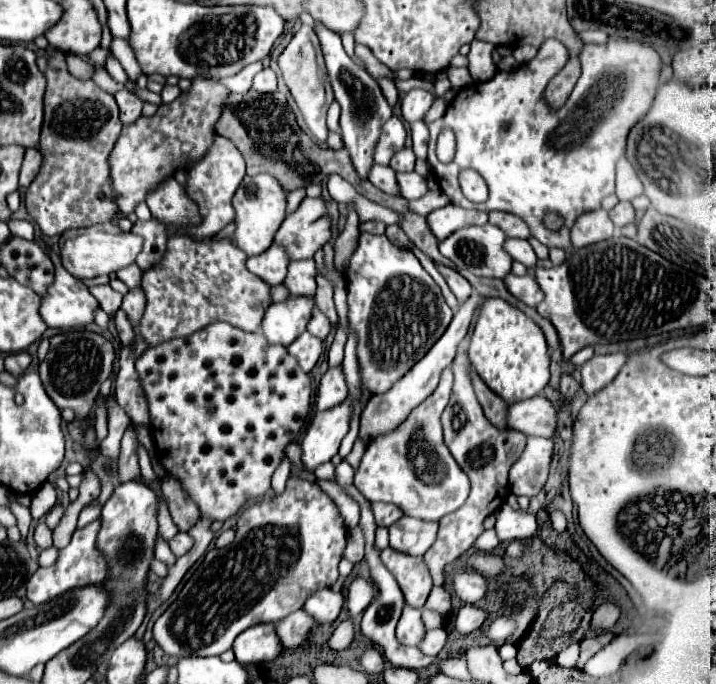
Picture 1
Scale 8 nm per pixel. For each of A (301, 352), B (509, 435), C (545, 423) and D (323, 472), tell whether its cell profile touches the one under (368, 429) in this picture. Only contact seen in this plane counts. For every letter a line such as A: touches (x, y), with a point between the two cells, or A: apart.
A: apart
B: touches (454, 358)
C: apart
D: apart

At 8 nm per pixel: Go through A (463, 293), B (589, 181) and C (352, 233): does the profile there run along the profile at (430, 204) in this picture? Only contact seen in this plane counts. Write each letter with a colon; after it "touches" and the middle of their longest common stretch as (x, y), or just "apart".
A: apart
B: touches (444, 193)
C: apart

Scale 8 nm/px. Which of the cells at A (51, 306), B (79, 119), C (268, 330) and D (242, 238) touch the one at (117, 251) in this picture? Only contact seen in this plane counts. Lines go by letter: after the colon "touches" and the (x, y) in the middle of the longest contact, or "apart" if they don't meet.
A: touches (67, 269)
B: touches (85, 227)
C: apart
D: apart

